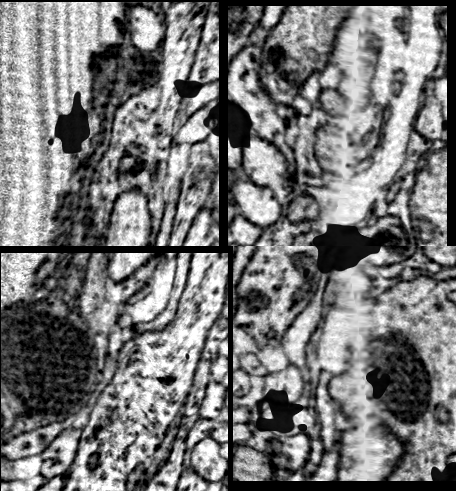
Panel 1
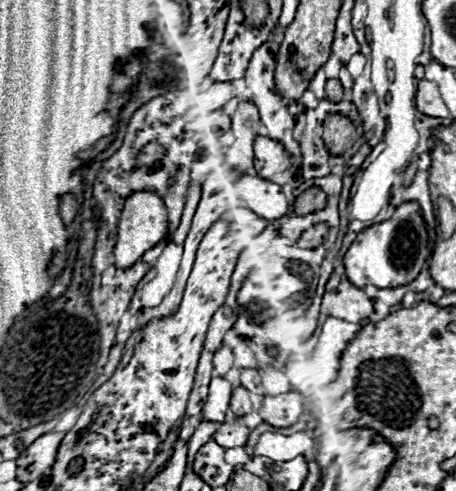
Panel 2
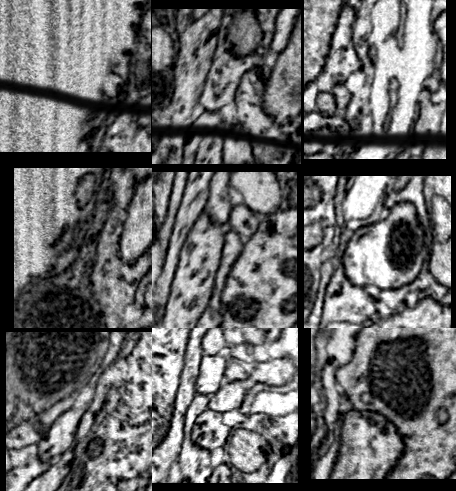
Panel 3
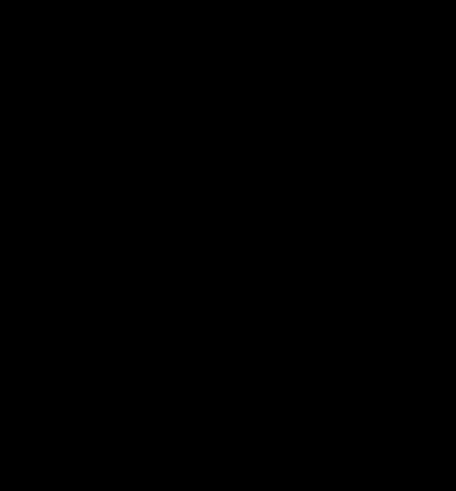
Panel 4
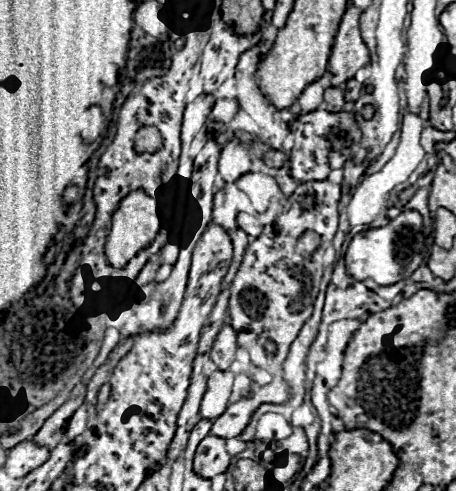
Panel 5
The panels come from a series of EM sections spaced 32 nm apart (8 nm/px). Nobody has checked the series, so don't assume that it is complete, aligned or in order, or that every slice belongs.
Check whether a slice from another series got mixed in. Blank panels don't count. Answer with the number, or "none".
none

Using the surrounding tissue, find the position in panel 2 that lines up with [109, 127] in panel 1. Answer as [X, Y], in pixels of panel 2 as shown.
[123, 129]

